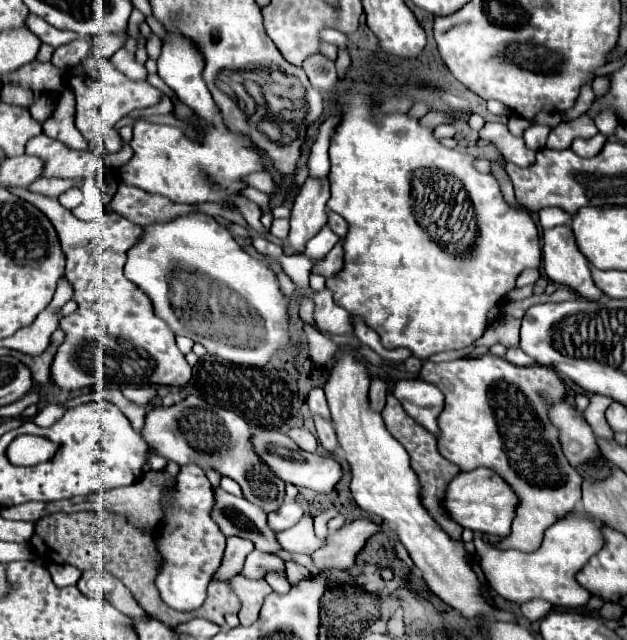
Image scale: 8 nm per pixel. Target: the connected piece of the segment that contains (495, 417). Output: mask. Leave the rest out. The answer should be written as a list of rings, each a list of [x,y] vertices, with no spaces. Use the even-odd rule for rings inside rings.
[[[484,354],[478,358],[460,358],[440,364],[426,360],[418,378],[432,382],[446,396],[446,408],[440,414],[442,434],[438,438],[438,450],[442,450],[442,456],[448,456],[448,460],[458,464],[460,470],[474,470],[480,466],[494,468],[510,482],[514,492],[518,492],[520,504],[512,522],[512,532],[491,545],[502,550],[538,550],[546,528],[550,528],[562,516],[570,514],[582,498],[582,476],[574,468],[570,468],[570,462],[566,460],[566,456],[562,456],[562,448],[558,444],[558,430],[550,424],[546,416],[550,402],[558,402],[564,398],[564,384],[558,374],[544,366],[520,368],[494,354]]]

